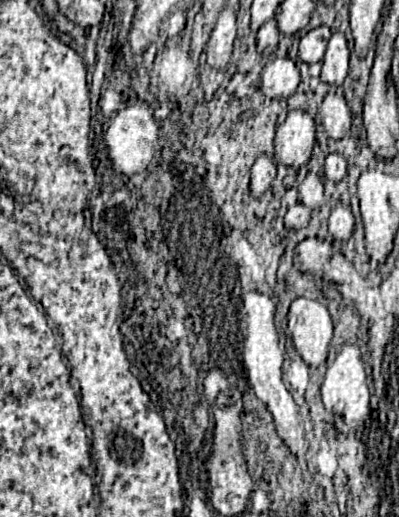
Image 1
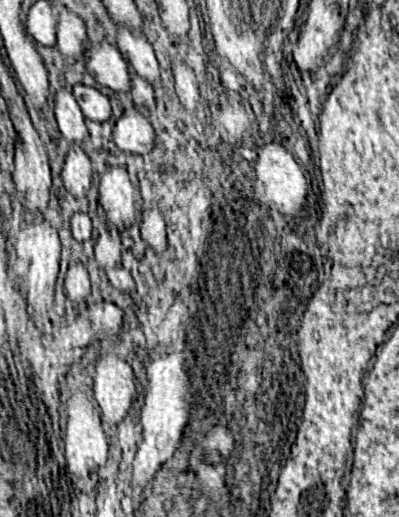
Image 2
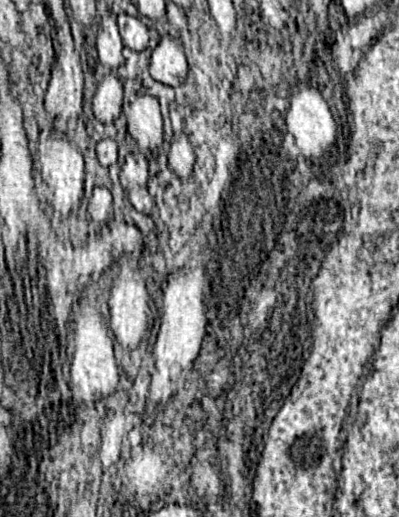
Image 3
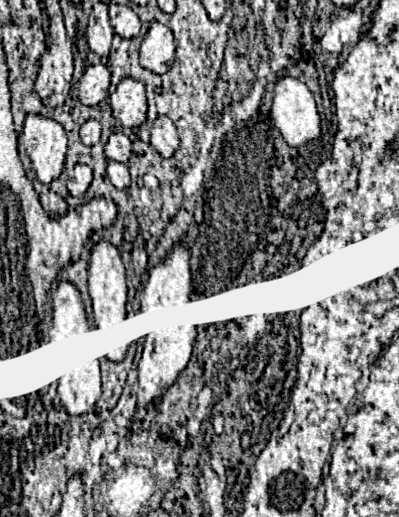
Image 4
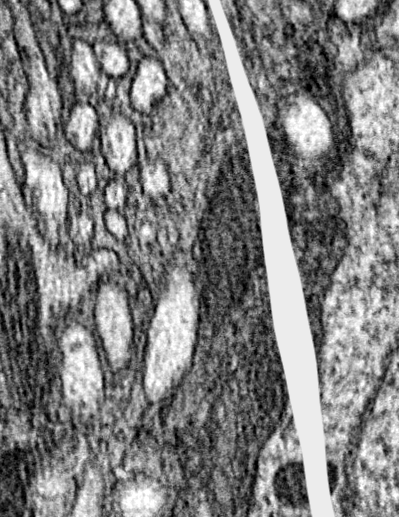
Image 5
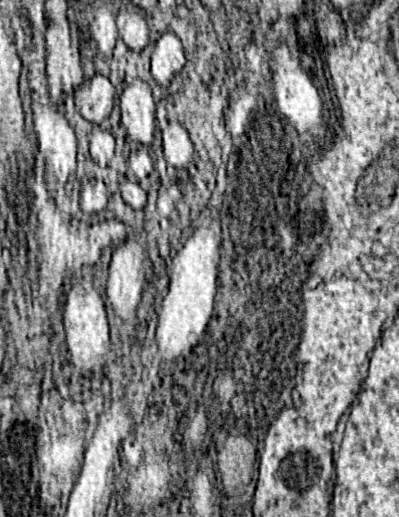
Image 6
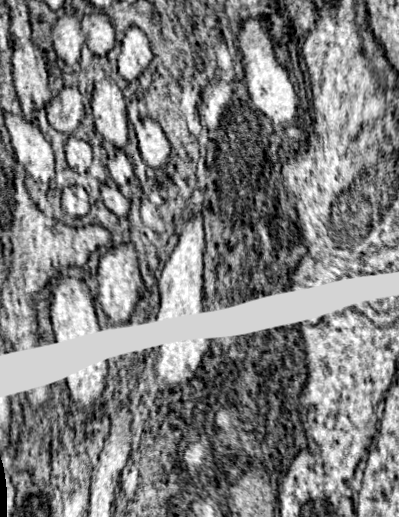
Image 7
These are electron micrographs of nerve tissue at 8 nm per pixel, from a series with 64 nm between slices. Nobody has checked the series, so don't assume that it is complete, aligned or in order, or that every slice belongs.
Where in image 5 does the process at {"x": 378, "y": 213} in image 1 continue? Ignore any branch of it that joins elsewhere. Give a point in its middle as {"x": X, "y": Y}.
{"x": 45, "y": 182}

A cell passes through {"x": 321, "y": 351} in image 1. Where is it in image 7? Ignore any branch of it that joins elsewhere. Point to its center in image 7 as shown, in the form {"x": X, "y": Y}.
{"x": 120, "y": 270}

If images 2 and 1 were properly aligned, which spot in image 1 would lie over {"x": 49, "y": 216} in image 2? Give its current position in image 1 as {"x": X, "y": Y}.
{"x": 368, "y": 154}

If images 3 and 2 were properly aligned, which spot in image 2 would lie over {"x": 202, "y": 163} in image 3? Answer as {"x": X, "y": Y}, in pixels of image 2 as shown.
{"x": 175, "y": 226}

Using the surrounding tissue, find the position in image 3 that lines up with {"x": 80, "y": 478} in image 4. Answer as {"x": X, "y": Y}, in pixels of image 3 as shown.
{"x": 97, "y": 456}

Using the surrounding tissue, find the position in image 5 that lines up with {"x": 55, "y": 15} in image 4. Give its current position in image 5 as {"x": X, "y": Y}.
{"x": 34, "y": 58}

